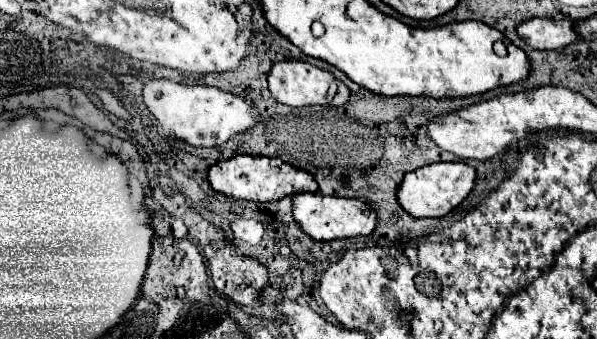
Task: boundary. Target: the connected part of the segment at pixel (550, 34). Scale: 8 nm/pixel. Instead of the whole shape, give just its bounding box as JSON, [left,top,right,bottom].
[517,18,581,50]

